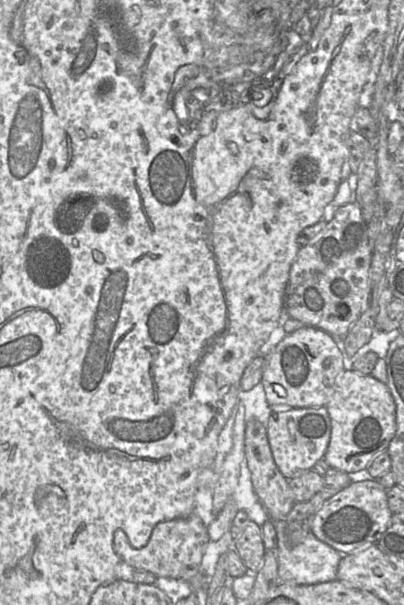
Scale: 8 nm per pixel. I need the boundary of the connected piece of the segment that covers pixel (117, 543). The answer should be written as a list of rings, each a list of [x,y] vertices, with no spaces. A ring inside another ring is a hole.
[[[192,513],[185,518],[158,523],[148,543],[142,548],[132,547],[125,533],[117,530],[114,533],[113,546],[125,566],[138,572],[149,572],[157,578],[179,579],[190,570],[200,570],[199,566],[209,540],[207,527],[196,513]]]

